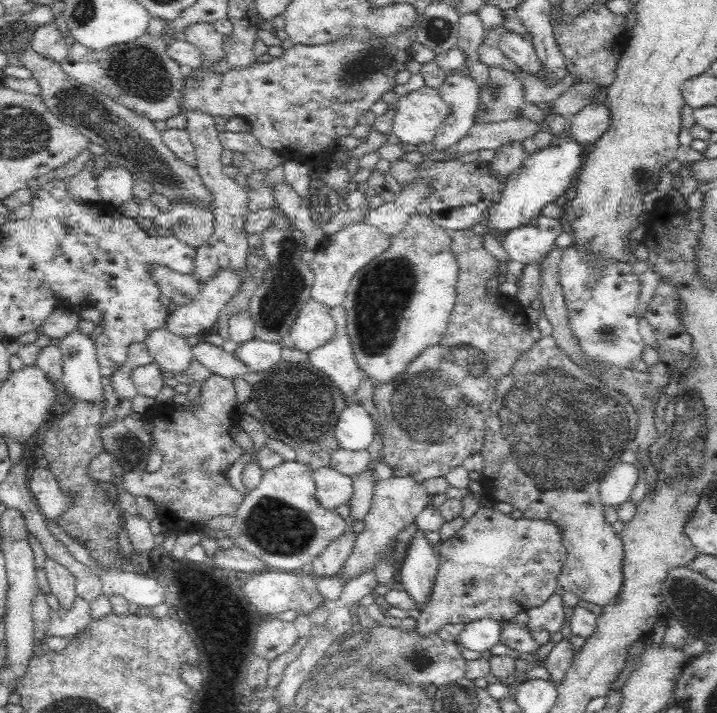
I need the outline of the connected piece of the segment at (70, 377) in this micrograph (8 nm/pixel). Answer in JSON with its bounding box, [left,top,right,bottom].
[60,329,106,404]

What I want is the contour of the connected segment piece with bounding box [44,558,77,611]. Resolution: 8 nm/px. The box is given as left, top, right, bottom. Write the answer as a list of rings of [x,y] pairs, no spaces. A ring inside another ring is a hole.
[[[46,558],[46,562],[44,562],[44,570],[48,574],[50,589],[52,589],[52,594],[58,600],[60,608],[65,611],[70,610],[77,598],[76,577],[72,575],[72,572],[62,567],[62,565],[56,564],[50,558]]]

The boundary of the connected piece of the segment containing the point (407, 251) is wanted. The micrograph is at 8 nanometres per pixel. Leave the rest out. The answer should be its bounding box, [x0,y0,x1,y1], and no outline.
[343,212,458,383]

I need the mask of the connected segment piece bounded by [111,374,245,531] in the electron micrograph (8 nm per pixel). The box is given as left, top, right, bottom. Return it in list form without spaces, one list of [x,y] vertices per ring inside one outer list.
[[[212,374],[202,382],[202,392],[197,409],[180,408],[180,401],[175,407],[175,402],[170,404],[157,404],[142,414],[143,421],[151,427],[151,442],[162,455],[163,465],[156,472],[125,472],[121,478],[112,479],[118,481],[123,489],[136,496],[145,496],[154,500],[157,507],[157,518],[166,526],[167,530],[182,531],[189,524],[196,522],[206,523],[216,516],[235,517],[243,496],[232,487],[226,477],[226,470],[238,462],[238,458],[245,450],[230,437],[228,430],[238,425],[239,416],[236,412],[236,391],[233,381]]]

